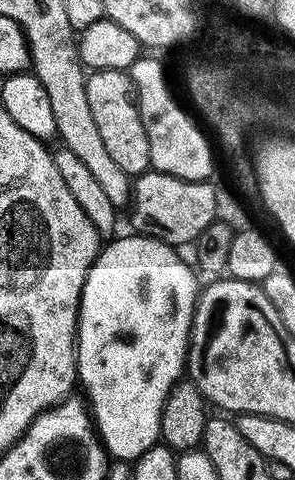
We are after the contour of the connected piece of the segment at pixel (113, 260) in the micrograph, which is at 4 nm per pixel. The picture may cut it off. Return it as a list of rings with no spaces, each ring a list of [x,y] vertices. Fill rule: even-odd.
[[[132,235],[133,237],[121,237],[118,241],[113,241],[104,246],[98,253],[95,263],[89,269],[87,279],[83,283],[83,295],[81,296],[81,306],[77,316],[77,381],[85,388],[84,396],[87,398],[87,408],[93,418],[93,424],[97,430],[97,435],[105,446],[106,454],[110,458],[126,463],[136,462],[137,458],[155,444],[158,444],[161,435],[161,408],[171,391],[171,387],[182,380],[187,369],[187,358],[189,356],[189,332],[193,326],[193,312],[197,306],[199,296],[198,274],[194,266],[189,265],[180,257],[178,250],[171,245],[165,245],[161,241],[156,241],[154,237],[143,237]]]

